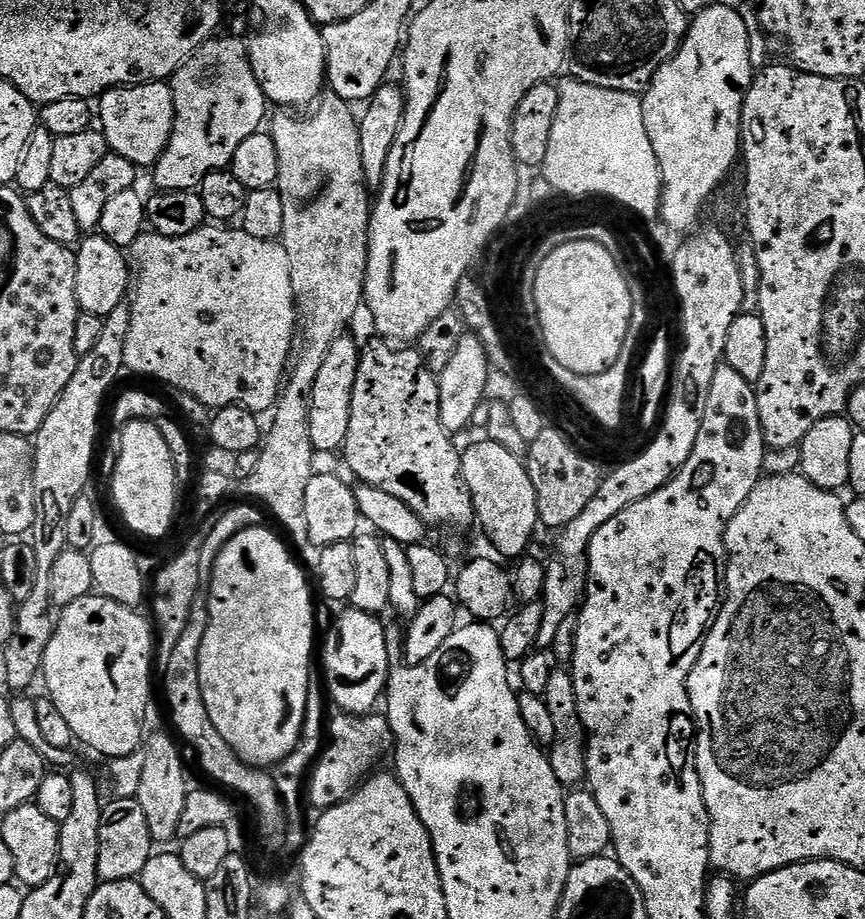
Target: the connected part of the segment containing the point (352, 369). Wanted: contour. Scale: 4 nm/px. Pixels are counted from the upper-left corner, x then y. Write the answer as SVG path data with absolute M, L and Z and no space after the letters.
M348 334L337 338L322 366L318 370L318 378L314 381L314 390L310 397L310 442L317 453L339 453L346 442L346 434L350 430L350 406L354 398L354 382L358 378L358 362L362 351Z

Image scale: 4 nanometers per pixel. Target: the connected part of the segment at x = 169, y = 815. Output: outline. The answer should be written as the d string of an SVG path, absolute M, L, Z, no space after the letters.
M160 732L150 736L142 748L144 753L142 783L138 785L135 800L142 806L142 814L146 814L146 826L150 826L153 841L160 845L167 840L177 839L178 822L182 818L182 810L186 810L190 783L188 784L187 778L184 777L184 760L176 749L177 741L171 735L163 736Z

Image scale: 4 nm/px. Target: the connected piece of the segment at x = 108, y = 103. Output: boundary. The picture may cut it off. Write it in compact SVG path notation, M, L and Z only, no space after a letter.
M168 82L129 84L109 88L98 100L98 128L104 133L109 149L126 158L137 169L151 169L166 150L174 126L174 98Z

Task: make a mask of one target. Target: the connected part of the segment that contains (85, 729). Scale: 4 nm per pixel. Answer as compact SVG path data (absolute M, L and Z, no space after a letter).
M89 594L78 598L78 602L70 602L70 606L59 609L58 619L55 621L50 638L50 646L46 646L44 655L44 666L42 669L42 684L48 687L47 699L58 706L62 713L62 718L66 718L66 723L70 725L73 737L80 740L88 748L93 748L96 752L101 752L104 758L115 758L118 756L129 756L131 752L137 751L141 747L144 732L144 715L148 712L148 699L152 696L152 628L153 625L140 617L141 613L134 608L127 608L110 598L99 594Z

